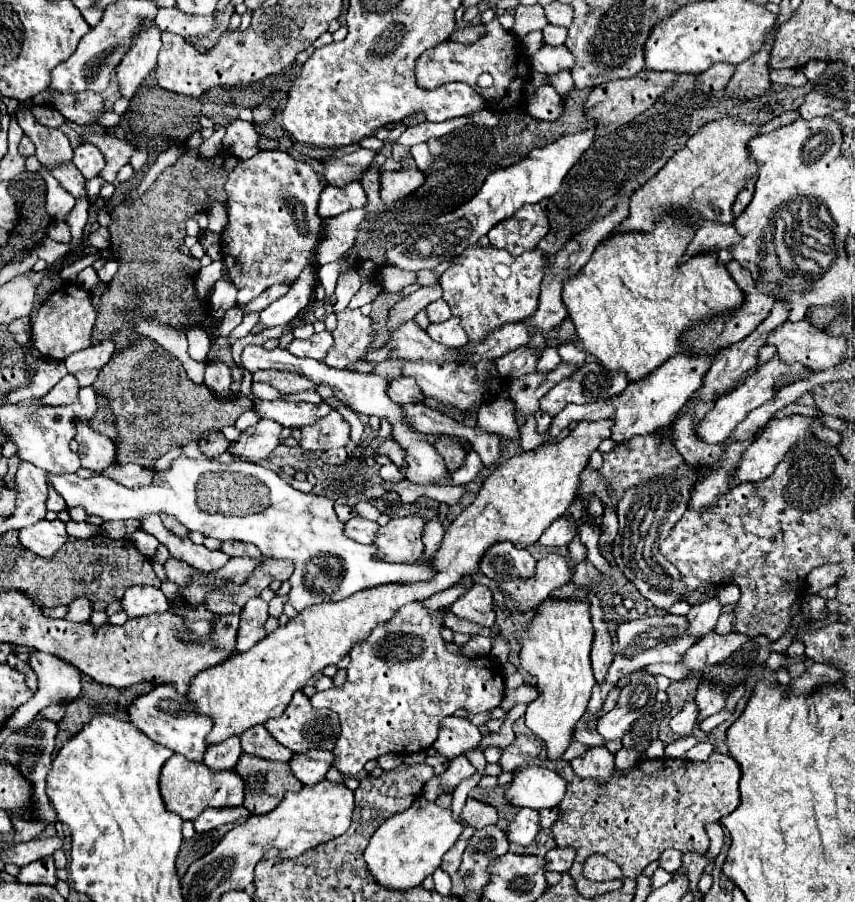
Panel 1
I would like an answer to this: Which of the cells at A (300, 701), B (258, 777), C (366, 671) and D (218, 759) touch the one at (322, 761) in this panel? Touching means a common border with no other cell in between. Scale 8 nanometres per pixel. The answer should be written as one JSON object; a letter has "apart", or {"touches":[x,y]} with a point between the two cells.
{"A":{"touches":[314,748]},"B":{"touches":[295,775]},"C":{"touches":[334,758]},"D":"apart"}

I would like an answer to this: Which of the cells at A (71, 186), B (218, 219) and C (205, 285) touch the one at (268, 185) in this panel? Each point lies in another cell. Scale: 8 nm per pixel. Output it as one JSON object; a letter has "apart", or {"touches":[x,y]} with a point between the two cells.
{"A":"apart","B":{"touches":[227,217]},"C":{"touches":[224,265]}}

